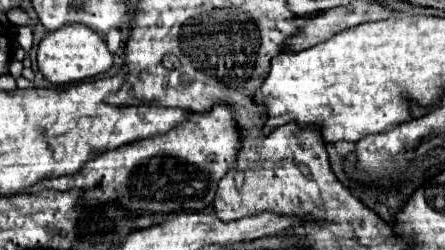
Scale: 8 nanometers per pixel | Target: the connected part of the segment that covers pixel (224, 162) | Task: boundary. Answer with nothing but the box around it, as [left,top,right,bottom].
[18,104,238,214]

